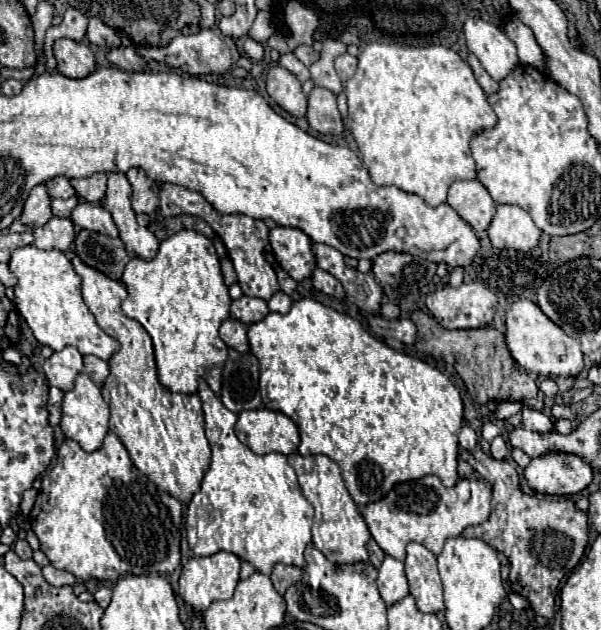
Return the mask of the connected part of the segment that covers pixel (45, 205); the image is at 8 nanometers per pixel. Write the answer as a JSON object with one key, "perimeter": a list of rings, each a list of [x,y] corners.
{"perimeter":[[[41,183],[41,185],[33,187],[33,193],[25,201],[21,221],[31,227],[39,227],[39,225],[45,225],[51,219],[51,215],[53,215],[51,197],[47,193],[47,187]]]}

